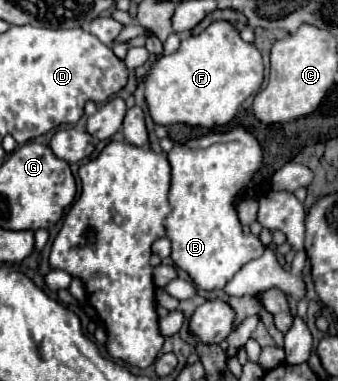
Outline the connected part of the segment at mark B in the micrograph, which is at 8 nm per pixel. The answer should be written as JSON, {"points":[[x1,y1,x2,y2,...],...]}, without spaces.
{"points":[[235,127,227,133,217,133,211,135,211,143,201,143,201,141,189,141,183,145,175,145,169,153,169,163,171,163,171,189,169,189,169,203,173,211,165,219,165,229,167,237,171,241,171,259,177,267,189,273,189,277,205,291,213,289,223,289,235,273,249,261,257,259,263,255,265,247,255,235,245,235,243,227,237,219,237,209,233,205,235,195,245,187,253,173,261,167,261,147,259,141,247,133,243,127]]}

